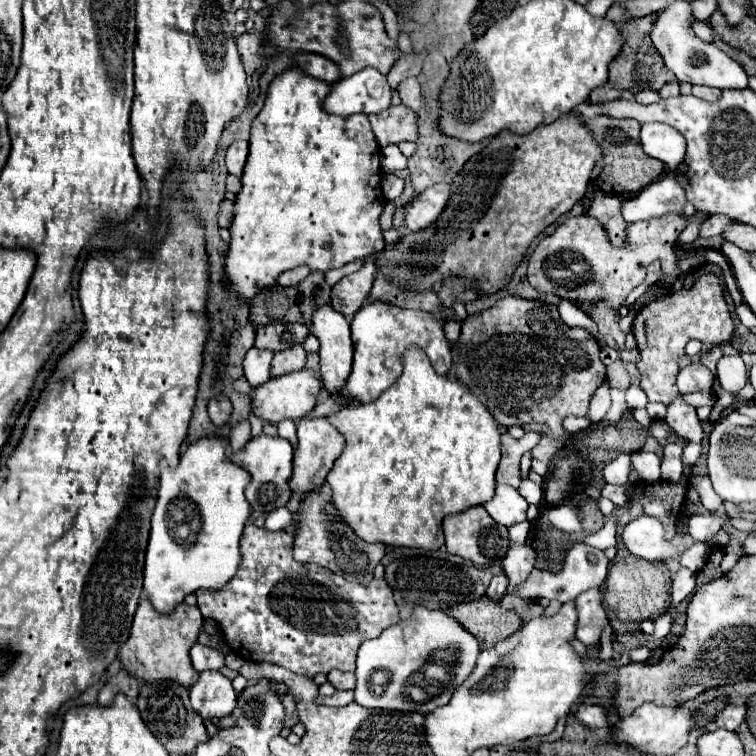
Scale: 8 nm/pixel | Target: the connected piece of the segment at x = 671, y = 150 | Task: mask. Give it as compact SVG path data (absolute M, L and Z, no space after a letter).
M649 122L641 126L641 146L645 154L657 158L667 164L667 168L675 170L685 156L685 140L683 134L663 122Z

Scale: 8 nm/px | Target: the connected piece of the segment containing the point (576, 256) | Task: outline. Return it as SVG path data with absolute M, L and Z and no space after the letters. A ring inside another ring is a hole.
M585 214L567 218L551 236L543 238L537 244L537 248L533 250L533 254L529 258L529 270L527 270L529 284L543 294L567 298L575 304L593 302L593 304L603 304L609 310L619 310L619 306L623 306L629 292L633 288L637 288L639 284L643 284L643 280L647 276L647 266L659 258L659 252L663 248L667 248L669 242L677 240L677 236L681 234L683 228L685 228L685 216L677 216L677 214L667 214L663 218L655 218L655 220L647 220L647 222L633 222L627 226L625 244L619 248L619 246L611 244L605 228L599 226L599 222L595 218L585 216Z

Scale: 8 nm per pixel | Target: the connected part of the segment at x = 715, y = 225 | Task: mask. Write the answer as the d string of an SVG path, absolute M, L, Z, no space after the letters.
M713 214L709 216L703 226L701 226L701 238L711 238L711 236L719 236L727 230L727 226L731 226L733 220L729 216L723 216L723 214Z

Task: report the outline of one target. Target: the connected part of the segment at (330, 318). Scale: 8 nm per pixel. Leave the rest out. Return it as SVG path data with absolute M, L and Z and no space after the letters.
M331 306L319 308L313 316L311 334L321 342L321 380L325 390L333 396L339 394L353 366L353 342L349 334L349 320L335 312Z

